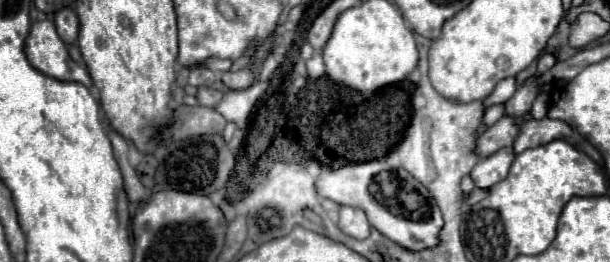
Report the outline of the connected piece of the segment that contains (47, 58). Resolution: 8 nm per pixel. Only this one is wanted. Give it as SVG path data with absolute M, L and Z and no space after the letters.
M34 21L26 37L26 55L28 61L48 77L60 81L76 81L92 87L92 79L86 67L70 59L64 41L58 37L52 21Z

